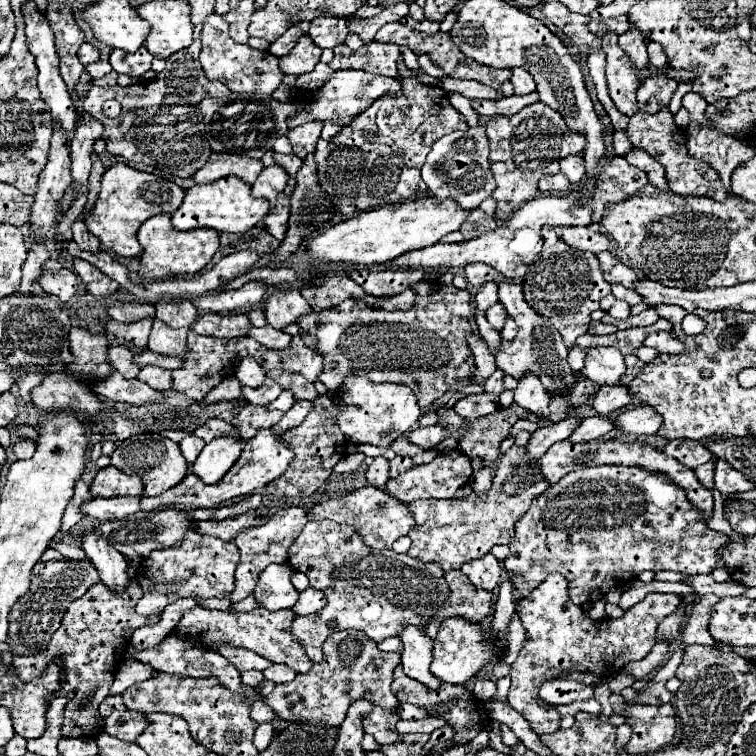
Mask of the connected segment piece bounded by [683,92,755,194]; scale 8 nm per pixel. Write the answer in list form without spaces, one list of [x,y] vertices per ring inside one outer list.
[[[687,92],[683,96],[683,106],[689,110],[689,118],[691,118],[691,122],[689,122],[689,138],[687,138],[687,152],[693,158],[697,158],[701,162],[707,162],[711,168],[715,168],[719,172],[719,178],[723,180],[725,190],[731,194],[731,174],[735,172],[737,166],[741,166],[743,162],[753,158],[753,154],[755,154],[753,146],[749,142],[727,138],[725,134],[719,134],[715,130],[707,130],[709,124],[707,124],[705,116],[703,116],[703,112],[707,108],[707,102],[701,96],[697,96],[695,92]]]

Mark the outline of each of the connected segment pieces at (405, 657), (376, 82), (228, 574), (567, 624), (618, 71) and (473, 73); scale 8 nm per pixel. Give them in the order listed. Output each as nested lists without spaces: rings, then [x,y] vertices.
[[[405,628],[399,634],[401,642],[403,642],[403,652],[401,652],[401,666],[403,672],[425,684],[429,690],[437,690],[441,686],[441,682],[431,674],[429,664],[431,664],[431,652],[433,652],[433,640],[421,632],[419,628]]]
[[[339,70],[335,76],[323,84],[321,90],[317,90],[311,96],[305,96],[307,104],[289,120],[289,128],[301,126],[303,122],[309,120],[335,120],[339,124],[349,124],[357,114],[367,110],[377,98],[385,94],[395,94],[401,90],[401,80],[395,78],[385,78],[379,74],[369,74],[369,72],[359,72],[359,70]]]
[[[187,530],[183,542],[179,546],[153,550],[143,562],[141,572],[137,574],[137,582],[143,590],[143,598],[137,602],[135,610],[141,616],[159,614],[167,604],[187,598],[225,598],[235,588],[235,566],[239,564],[239,552],[233,542],[223,542],[213,536],[199,536],[195,530]]]
[[[559,574],[547,576],[525,600],[519,602],[517,614],[527,630],[527,642],[519,652],[519,658],[511,664],[511,706],[531,722],[535,734],[549,734],[559,728],[561,716],[545,702],[539,700],[539,688],[545,680],[551,680],[559,672],[567,670],[593,670],[599,676],[609,676],[619,672],[625,664],[633,660],[643,660],[655,646],[655,634],[659,622],[673,614],[681,598],[677,594],[651,592],[641,602],[625,610],[617,620],[601,618],[593,622],[579,606],[569,600],[567,580]]]
[[[605,34],[603,36],[603,52],[607,54],[607,86],[609,86],[609,96],[613,98],[615,106],[619,112],[625,116],[633,116],[639,106],[637,106],[637,86],[641,78],[647,78],[653,74],[653,70],[645,68],[641,74],[631,70],[631,64],[625,56],[625,52],[617,44],[615,34]]]
[[[449,34],[423,36],[419,44],[409,44],[415,54],[427,54],[435,66],[439,66],[451,78],[469,78],[481,84],[487,84],[495,90],[501,88],[503,82],[511,78],[511,70],[495,70],[483,66],[471,58],[465,58],[455,44],[451,44]]]

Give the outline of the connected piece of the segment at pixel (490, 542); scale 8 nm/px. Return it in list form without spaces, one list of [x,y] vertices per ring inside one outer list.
[[[511,446],[499,456],[489,492],[473,492],[461,500],[417,500],[409,504],[415,526],[409,532],[413,544],[407,554],[423,562],[439,562],[445,572],[457,570],[461,564],[487,554],[495,544],[509,544],[519,516],[523,516],[531,502],[547,488],[539,464],[525,458],[525,448]]]

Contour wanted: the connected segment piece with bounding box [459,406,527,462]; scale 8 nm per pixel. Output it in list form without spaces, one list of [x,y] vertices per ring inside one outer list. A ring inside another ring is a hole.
[[[513,406],[511,410],[499,408],[489,416],[472,420],[459,436],[459,450],[469,458],[483,458],[493,462],[499,456],[499,444],[509,434],[515,420],[523,418],[527,410]]]

